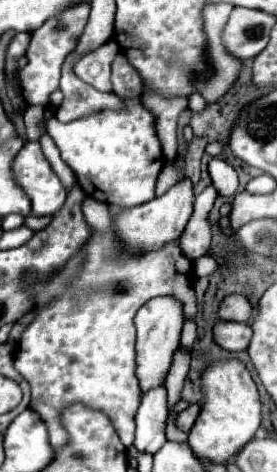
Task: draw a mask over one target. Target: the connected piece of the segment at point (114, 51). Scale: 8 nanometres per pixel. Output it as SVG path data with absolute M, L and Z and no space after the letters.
M114 39L98 47L96 51L84 55L76 67L74 73L94 89L104 89L106 93L112 93L112 83L110 83L110 65L114 57L120 53L120 47Z

